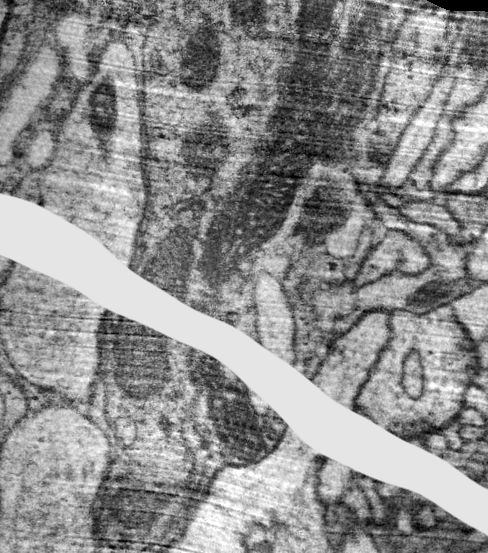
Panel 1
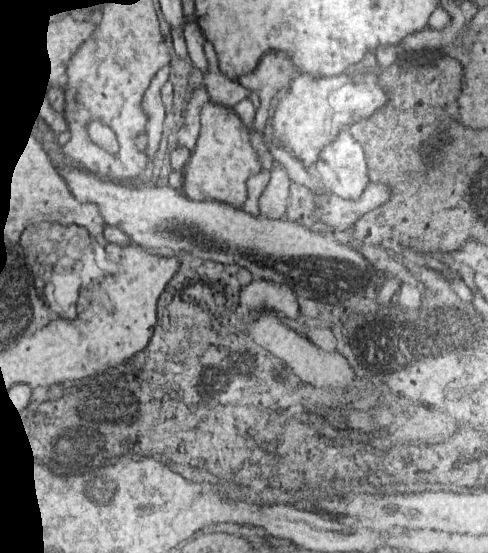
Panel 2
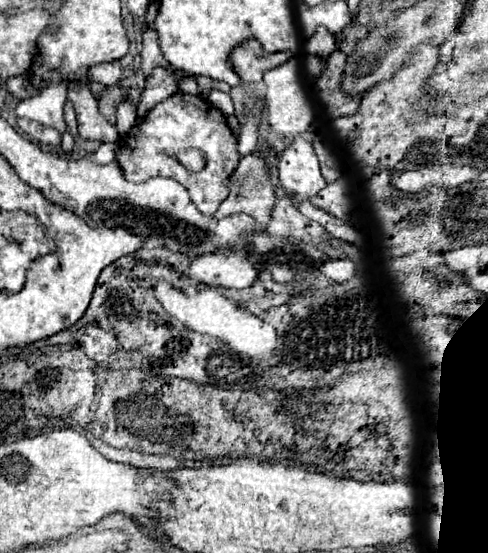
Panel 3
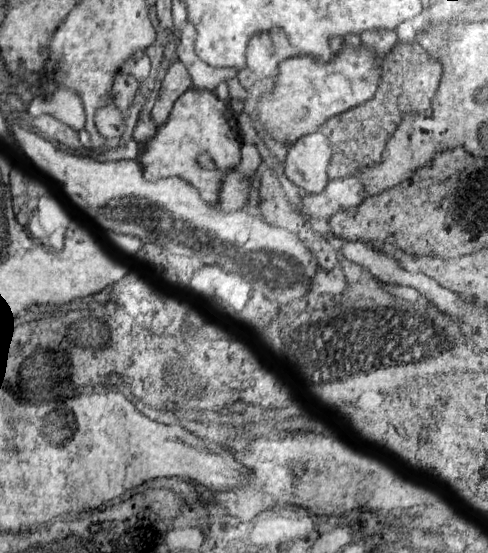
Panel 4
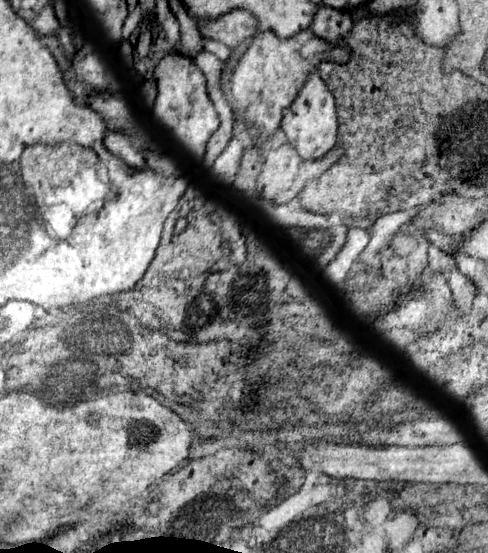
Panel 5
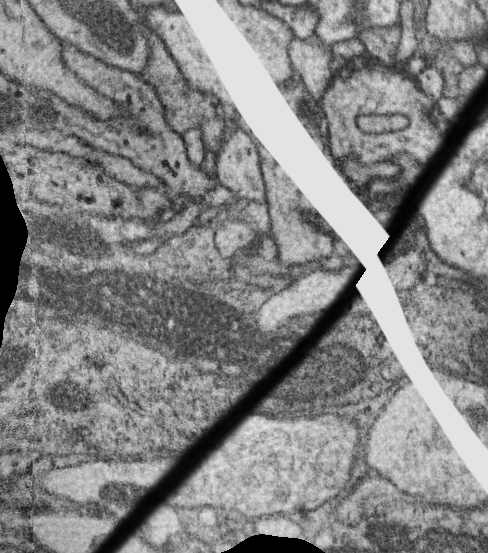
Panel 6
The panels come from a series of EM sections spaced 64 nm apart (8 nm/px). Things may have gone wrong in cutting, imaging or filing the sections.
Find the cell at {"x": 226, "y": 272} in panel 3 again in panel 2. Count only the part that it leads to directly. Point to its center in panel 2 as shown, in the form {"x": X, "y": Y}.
{"x": 262, "y": 296}

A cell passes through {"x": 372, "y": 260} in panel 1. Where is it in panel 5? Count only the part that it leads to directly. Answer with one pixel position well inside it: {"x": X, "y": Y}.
{"x": 310, "y": 121}

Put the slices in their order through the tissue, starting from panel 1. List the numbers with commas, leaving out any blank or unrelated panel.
1, 6, 3, 4, 2, 5

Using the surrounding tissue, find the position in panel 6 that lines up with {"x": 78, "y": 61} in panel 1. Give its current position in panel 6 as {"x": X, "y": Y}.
{"x": 99, "y": 521}

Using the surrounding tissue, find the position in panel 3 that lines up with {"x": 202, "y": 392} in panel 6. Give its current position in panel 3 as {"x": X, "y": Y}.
{"x": 317, "y": 399}

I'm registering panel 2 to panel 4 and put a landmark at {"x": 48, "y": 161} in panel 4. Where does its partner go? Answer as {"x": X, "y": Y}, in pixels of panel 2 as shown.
{"x": 86, "y": 187}

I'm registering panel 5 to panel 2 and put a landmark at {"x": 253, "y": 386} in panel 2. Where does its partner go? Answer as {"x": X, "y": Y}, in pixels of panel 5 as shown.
{"x": 257, "y": 306}

